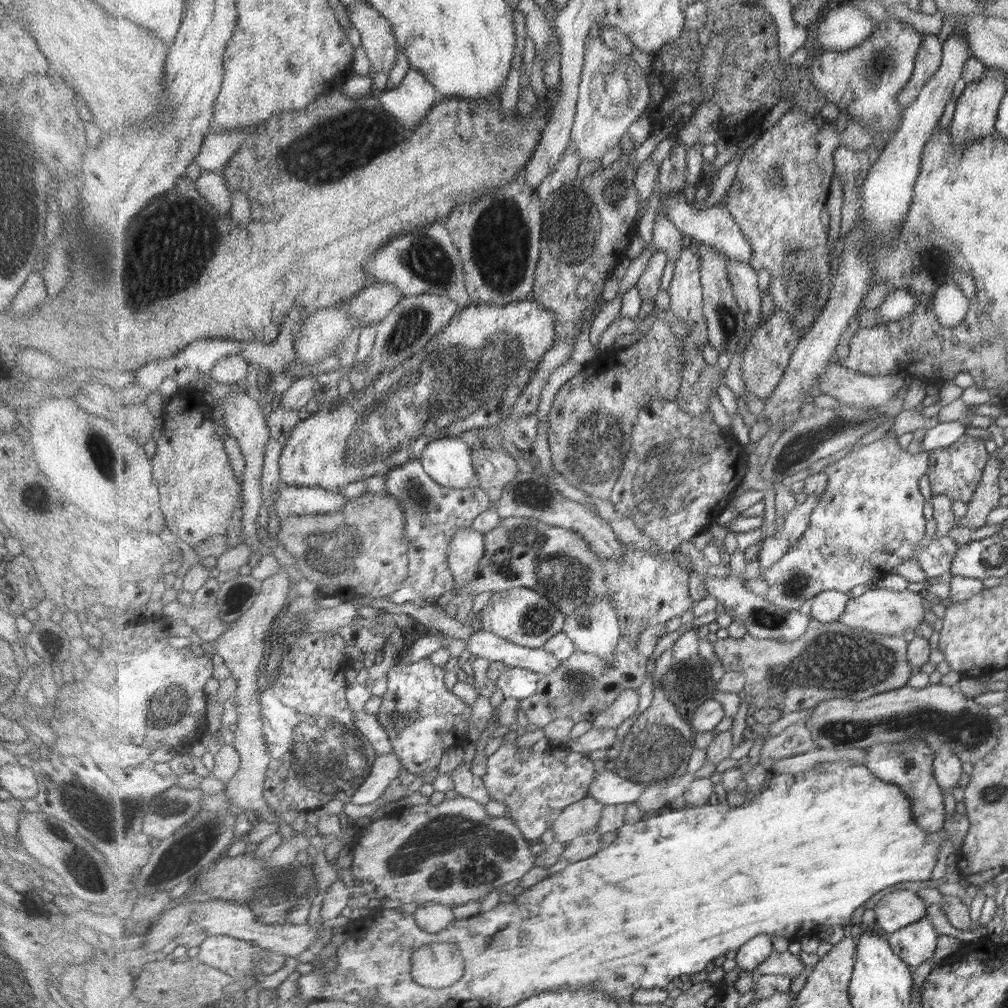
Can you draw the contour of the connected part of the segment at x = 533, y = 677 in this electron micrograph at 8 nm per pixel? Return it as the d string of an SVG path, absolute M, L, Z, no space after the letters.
M510 667L510 669L495 682L497 688L503 692L504 697L522 701L537 692L540 677L540 673L533 672L532 670Z

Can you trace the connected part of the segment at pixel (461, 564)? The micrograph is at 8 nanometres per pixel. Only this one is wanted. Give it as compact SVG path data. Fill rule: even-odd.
M466 528L454 536L453 551L450 552L450 569L454 572L458 586L475 580L485 555L483 533Z

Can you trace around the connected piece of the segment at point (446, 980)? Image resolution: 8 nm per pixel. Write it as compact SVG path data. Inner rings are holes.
M431 943L414 952L412 975L427 988L447 988L465 974L466 960L453 943Z

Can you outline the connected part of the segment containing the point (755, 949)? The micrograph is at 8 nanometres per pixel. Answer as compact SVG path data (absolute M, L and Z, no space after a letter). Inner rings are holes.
M760 934L749 943L745 943L738 951L736 951L736 962L740 970L756 975L755 970L763 964L775 952L773 946L774 939L768 934Z

